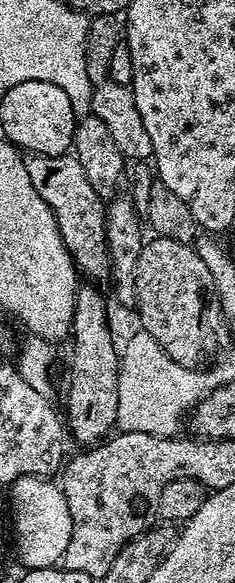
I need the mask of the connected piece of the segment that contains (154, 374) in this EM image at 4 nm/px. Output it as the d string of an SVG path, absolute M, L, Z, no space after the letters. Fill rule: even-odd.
M143 332L123 343L120 354L120 379L118 380L118 416L115 429L120 432L146 432L161 436L177 433L180 417L187 415L195 403L205 397L204 382L199 369L188 370L182 364L170 360L166 352Z

